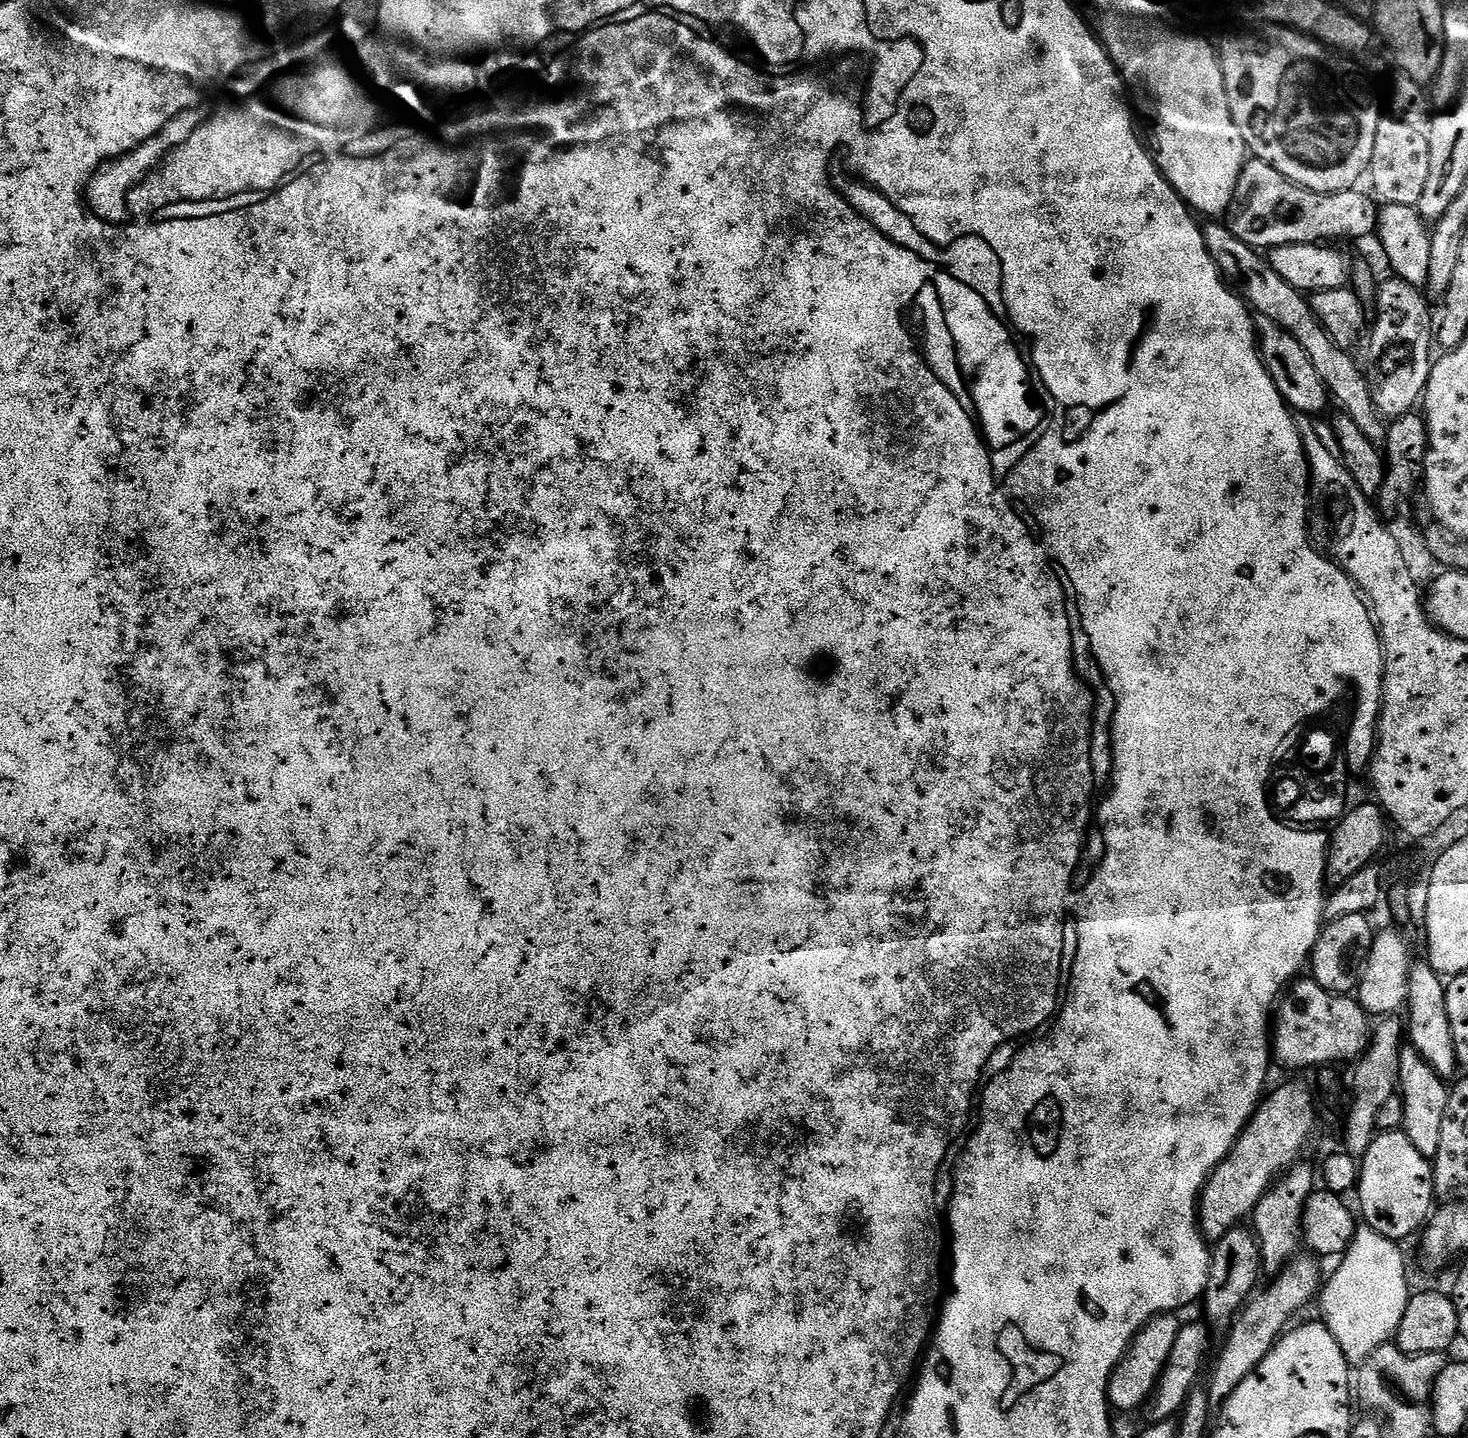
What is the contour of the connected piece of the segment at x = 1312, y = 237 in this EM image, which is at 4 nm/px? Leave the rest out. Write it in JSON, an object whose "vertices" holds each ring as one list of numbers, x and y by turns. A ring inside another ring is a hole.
{"vertices":[[1255,158,1249,159,1238,178,1234,198,1226,213,1226,226,1246,246,1257,250,1271,250,1278,246,1291,244,1318,244,1334,242,1330,240,1360,240,1377,231,1378,208,1371,199,1360,193,1360,190,1346,192,1312,192,1309,188,1299,188,1291,184,1274,166]]}

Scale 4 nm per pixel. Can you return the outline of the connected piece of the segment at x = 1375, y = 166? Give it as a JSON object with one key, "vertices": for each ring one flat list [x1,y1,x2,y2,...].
{"vertices":[[1391,114,1385,115,1378,122,1378,134,1374,134,1374,154,1367,175,1370,180,1372,176,1372,188,1377,196,1375,199,1381,205,1416,208,1422,198,1422,190,1426,187,1426,177,1430,175,1430,146,1427,135,1419,128,1406,126,1406,122]]}

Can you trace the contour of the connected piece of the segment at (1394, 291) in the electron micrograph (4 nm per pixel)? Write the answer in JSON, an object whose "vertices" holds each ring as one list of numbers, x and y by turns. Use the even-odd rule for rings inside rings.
{"vertices":[[1391,279,1376,292,1376,321,1370,324,1372,345,1368,348,1372,365,1366,368,1370,398,1374,398,1378,414,1388,422,1417,411,1434,363,1434,316,1424,302,1425,293,1410,282]]}

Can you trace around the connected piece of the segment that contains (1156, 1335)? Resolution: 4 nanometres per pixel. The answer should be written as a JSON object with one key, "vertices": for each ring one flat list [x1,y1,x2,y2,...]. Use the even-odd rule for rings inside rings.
{"vertices":[[1176,1314,1155,1316,1136,1335,1136,1340,1128,1347,1128,1353,1120,1359,1120,1365,1112,1372,1108,1383,1108,1403,1117,1413,1136,1412,1143,1409,1148,1399,1152,1397,1158,1378,1170,1358,1170,1352,1174,1350,1174,1342,1182,1327,1180,1318]]}

